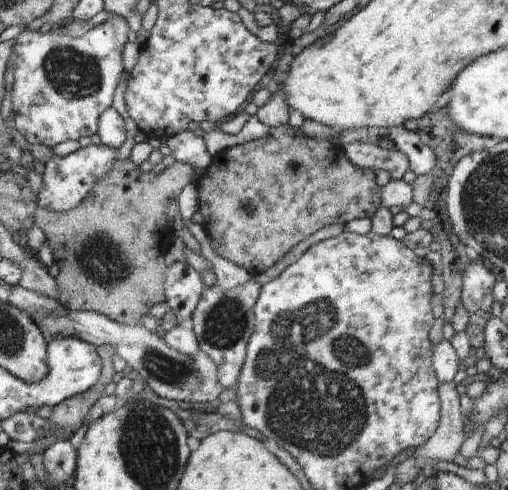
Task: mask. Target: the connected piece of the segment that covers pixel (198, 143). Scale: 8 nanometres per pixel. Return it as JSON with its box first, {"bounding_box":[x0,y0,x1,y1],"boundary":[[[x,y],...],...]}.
{"bounding_box":[166,129,212,170],"boundary":[[[185,129],[170,136],[166,140],[175,160],[190,164],[192,168],[205,170],[212,161],[203,137],[198,137],[193,131]]]}

